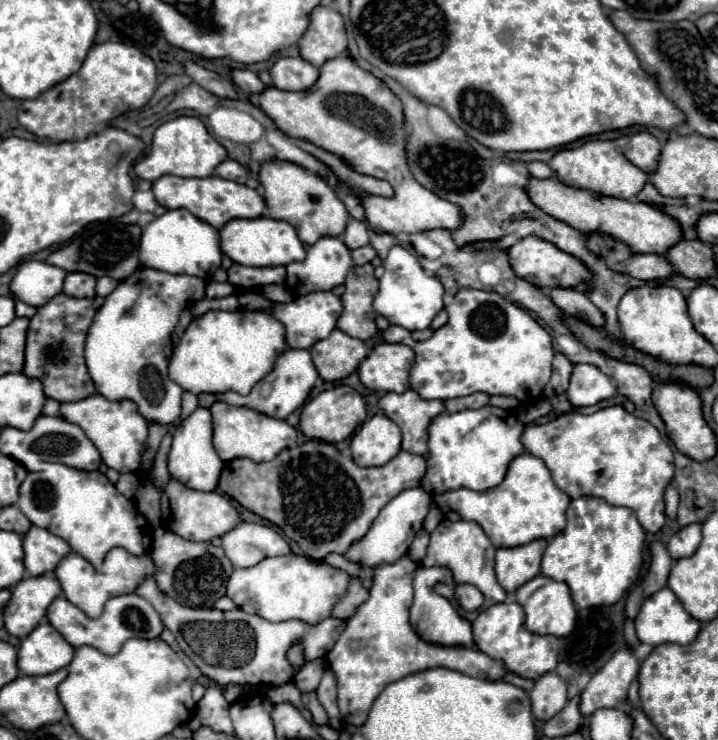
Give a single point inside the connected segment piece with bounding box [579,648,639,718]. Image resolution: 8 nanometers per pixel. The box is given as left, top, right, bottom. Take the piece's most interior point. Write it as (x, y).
(608, 688)

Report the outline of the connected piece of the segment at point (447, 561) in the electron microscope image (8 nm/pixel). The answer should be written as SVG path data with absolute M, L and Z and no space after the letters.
M443 520L433 532L431 532L431 542L427 548L427 556L423 558L423 566L449 566L455 578L455 584L473 584L477 586L483 596L485 604L483 608L489 608L493 604L505 602L507 592L499 586L495 578L495 546L491 540L485 536L483 528L477 522L467 522L467 520Z

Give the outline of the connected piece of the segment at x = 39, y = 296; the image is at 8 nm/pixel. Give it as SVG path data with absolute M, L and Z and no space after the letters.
M27 260L17 268L17 274L11 282L11 294L21 302L39 308L47 304L53 296L61 294L65 276L67 272L57 266Z

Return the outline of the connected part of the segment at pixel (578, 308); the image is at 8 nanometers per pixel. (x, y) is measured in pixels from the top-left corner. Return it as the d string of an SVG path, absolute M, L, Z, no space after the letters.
M551 288L549 296L561 312L577 316L591 326L603 326L605 324L605 318L599 312L599 308L583 292L577 292L575 288Z

